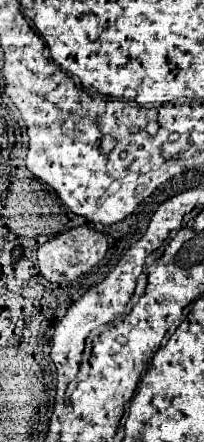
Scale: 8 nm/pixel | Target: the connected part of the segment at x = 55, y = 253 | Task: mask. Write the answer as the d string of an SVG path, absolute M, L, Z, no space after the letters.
M77 226L77 228L71 228L63 234L51 238L49 242L45 242L39 248L39 252L37 252L39 270L49 282L69 282L69 280L75 280L81 274L89 272L97 262L103 260L105 252L107 252L107 238L103 234L95 232L89 226Z

